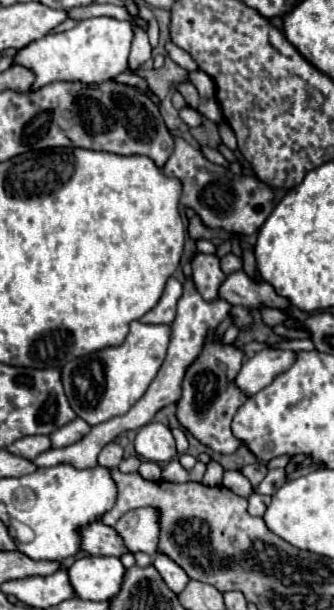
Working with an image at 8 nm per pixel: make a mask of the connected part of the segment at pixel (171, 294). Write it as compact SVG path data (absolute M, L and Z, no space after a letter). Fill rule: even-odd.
M170 277L158 305L150 309L140 321L152 325L170 325L176 317L176 307L178 307L178 299L182 297L182 291L184 291L182 283L176 277Z

